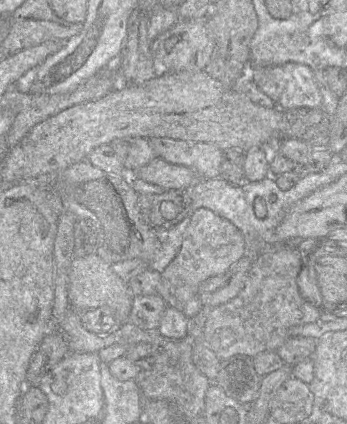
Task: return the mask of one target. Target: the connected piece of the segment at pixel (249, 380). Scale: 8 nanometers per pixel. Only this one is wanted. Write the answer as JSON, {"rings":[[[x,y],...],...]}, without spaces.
{"rings":[[[236,355],[220,361],[220,368],[215,380],[211,383],[217,384],[229,397],[239,403],[248,406],[258,395],[261,379],[253,366],[253,358],[246,355]]]}

